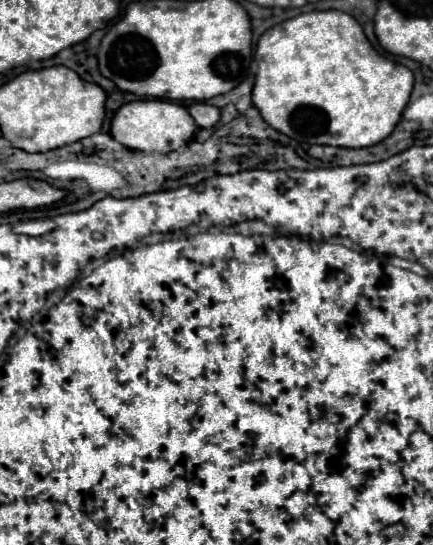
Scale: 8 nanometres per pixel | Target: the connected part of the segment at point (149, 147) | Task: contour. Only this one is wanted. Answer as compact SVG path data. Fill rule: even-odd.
M134 100L128 104L122 104L114 118L112 118L112 138L124 144L130 150L142 150L146 154L150 152L172 152L182 146L186 146L196 132L196 124L192 116L188 116L188 110L182 104L168 102L168 100Z

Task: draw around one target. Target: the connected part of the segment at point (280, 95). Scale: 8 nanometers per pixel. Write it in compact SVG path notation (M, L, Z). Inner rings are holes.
M324 10L324 12L306 12L300 14L296 18L284 20L272 28L268 28L258 44L256 44L256 52L254 52L254 60L258 62L258 72L256 72L256 82L254 82L254 90L252 90L252 102L254 106L260 110L260 116L278 132L292 136L294 140L306 142L306 144L322 144L322 146L344 146L344 148L364 148L364 146L374 146L378 142L382 142L398 124L398 120L402 118L402 112L410 100L410 92L414 86L414 76L412 72L402 66L396 64L384 56L380 56L368 42L368 38L364 36L362 26L346 12L338 12L338 10Z

